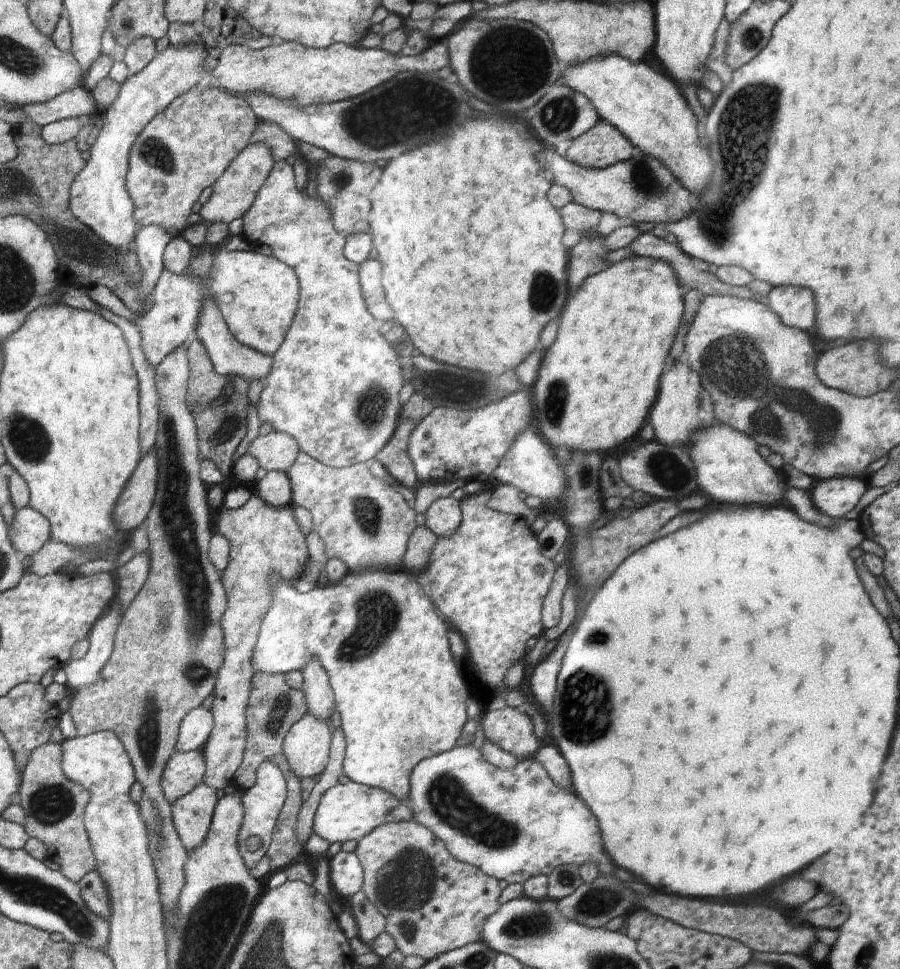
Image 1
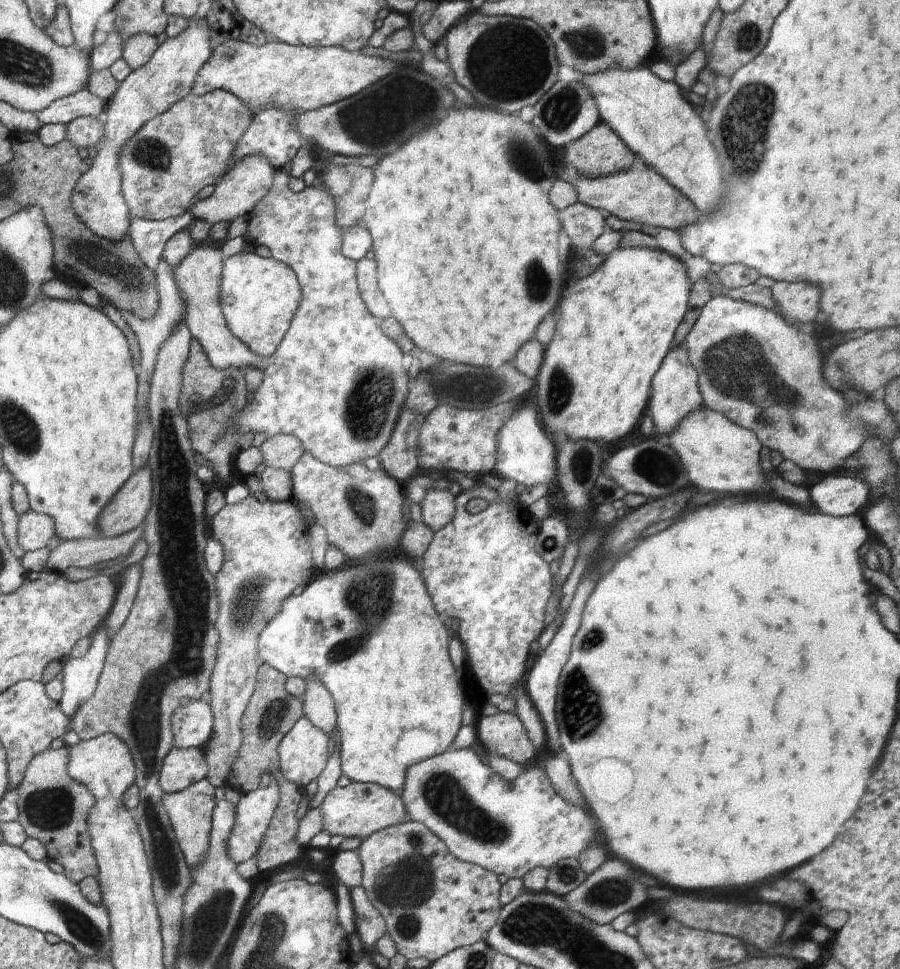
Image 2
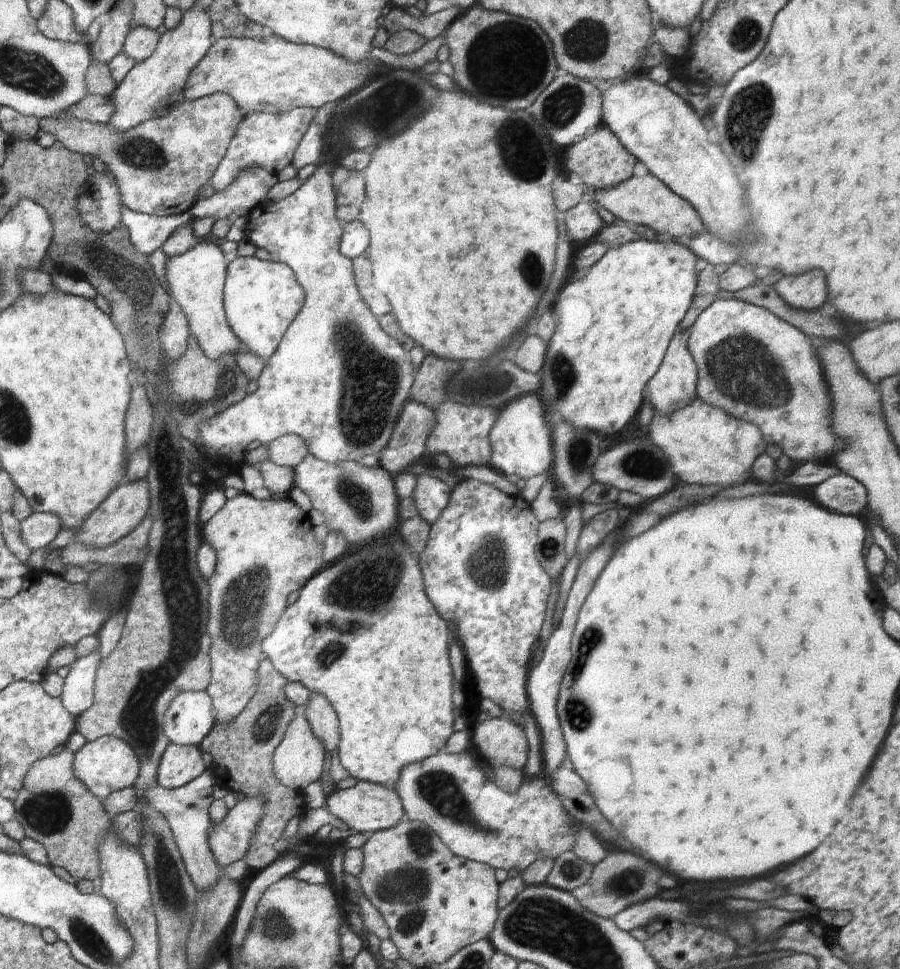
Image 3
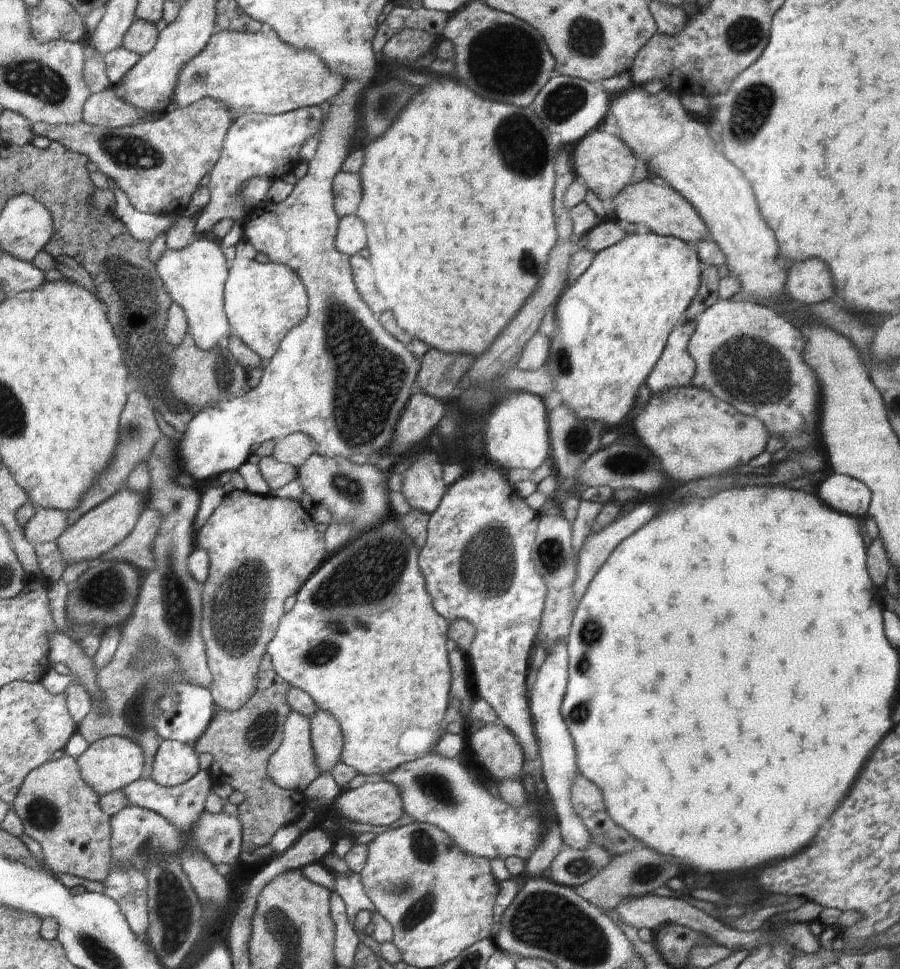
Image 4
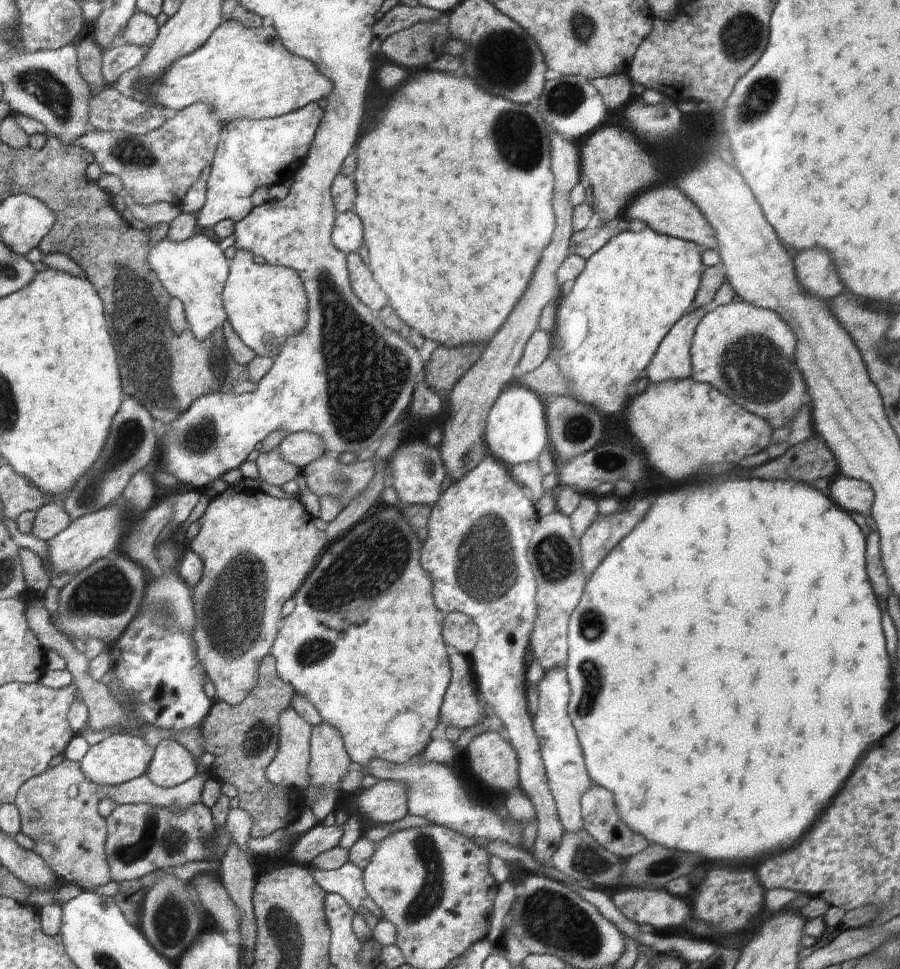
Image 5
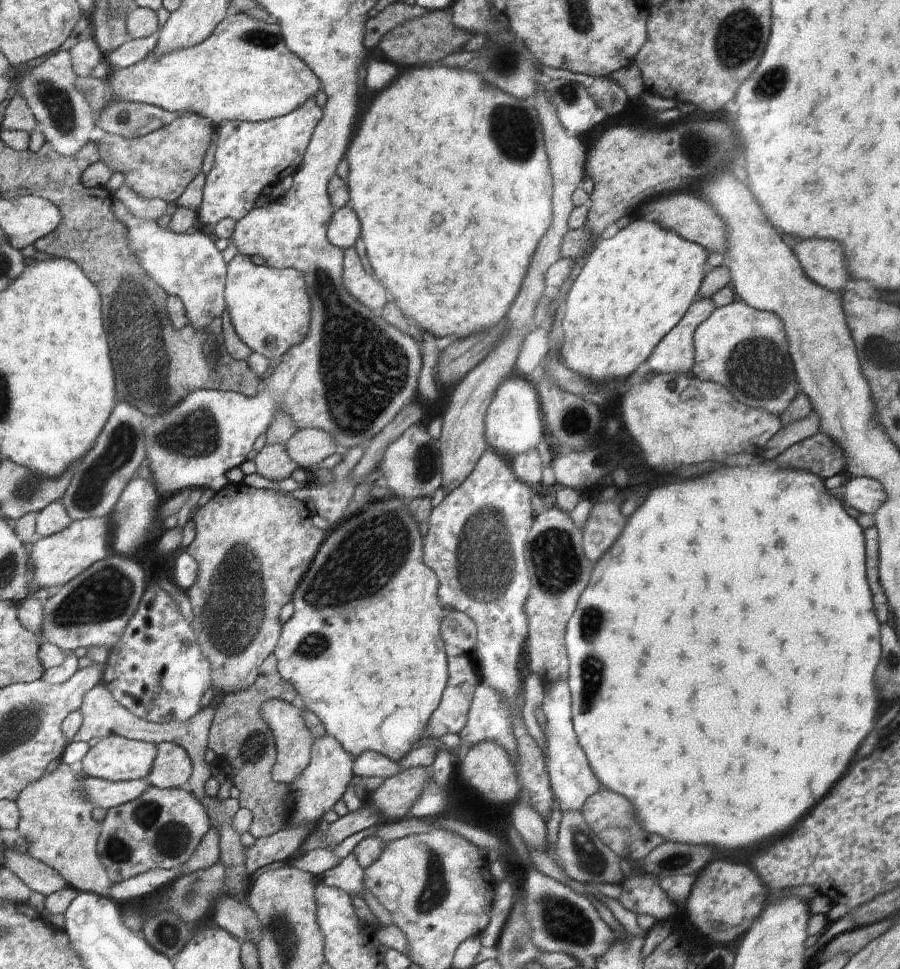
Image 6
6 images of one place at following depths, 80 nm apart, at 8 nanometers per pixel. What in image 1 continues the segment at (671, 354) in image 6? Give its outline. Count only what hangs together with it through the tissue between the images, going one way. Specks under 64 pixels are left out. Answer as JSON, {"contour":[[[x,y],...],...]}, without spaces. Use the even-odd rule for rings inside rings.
{"contour":[[[680,356],[660,377],[657,384],[657,397],[650,409],[648,422],[652,424],[655,432],[655,440],[669,445],[678,443],[687,446],[691,434],[700,427],[707,427],[714,421],[715,412],[711,396],[702,388],[699,376],[689,367],[689,362],[684,356]]]}

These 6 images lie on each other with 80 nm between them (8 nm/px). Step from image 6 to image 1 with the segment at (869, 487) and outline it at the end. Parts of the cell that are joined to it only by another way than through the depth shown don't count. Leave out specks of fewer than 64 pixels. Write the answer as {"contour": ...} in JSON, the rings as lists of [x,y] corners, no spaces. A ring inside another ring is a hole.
{"contour":[[[834,477],[810,489],[810,495],[814,506],[835,520],[844,519],[866,491],[866,483],[856,477]]]}

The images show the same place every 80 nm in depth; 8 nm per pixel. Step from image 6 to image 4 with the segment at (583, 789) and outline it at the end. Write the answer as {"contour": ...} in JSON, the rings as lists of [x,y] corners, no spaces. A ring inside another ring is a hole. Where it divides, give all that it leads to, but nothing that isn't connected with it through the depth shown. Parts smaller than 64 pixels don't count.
{"contour":[[[566,641],[557,643],[550,651],[546,652],[544,662],[536,674],[534,689],[528,694],[529,709],[533,718],[533,727],[539,744],[541,765],[543,768],[544,782],[557,818],[561,835],[566,846],[575,849],[585,849],[591,840],[588,829],[584,826],[582,819],[575,813],[571,788],[575,778],[580,774],[577,765],[577,754],[574,741],[570,731],[567,729],[560,705],[564,700],[568,682],[568,653]]]}

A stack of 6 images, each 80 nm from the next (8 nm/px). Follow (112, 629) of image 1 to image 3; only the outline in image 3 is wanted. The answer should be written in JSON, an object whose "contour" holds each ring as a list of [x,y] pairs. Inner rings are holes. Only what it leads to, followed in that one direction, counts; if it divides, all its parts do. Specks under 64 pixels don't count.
{"contour":[[[99,650],[78,658],[64,679],[63,693],[58,698],[75,718],[92,706],[95,674],[100,660]]]}

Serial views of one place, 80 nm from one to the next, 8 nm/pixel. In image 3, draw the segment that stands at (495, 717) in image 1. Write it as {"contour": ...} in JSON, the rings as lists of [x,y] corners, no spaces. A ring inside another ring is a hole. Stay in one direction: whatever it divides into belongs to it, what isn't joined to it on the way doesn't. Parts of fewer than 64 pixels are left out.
{"contour":[[[508,716],[488,717],[478,723],[471,736],[482,756],[494,767],[512,767],[522,771],[528,758],[528,743],[523,728]]]}

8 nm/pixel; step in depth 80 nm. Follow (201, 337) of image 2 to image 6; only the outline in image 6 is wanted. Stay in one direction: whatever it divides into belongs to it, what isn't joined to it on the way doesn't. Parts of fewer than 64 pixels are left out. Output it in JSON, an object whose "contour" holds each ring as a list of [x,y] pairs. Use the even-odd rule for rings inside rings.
{"contour":[[[121,200],[113,201],[116,218],[127,228],[131,251],[162,290],[182,299],[190,324],[204,328],[210,326],[216,318],[220,318],[227,308],[224,306],[226,261],[216,250],[215,241],[210,235],[202,234],[198,228],[192,233],[172,232],[154,219],[146,220],[136,216]]]}

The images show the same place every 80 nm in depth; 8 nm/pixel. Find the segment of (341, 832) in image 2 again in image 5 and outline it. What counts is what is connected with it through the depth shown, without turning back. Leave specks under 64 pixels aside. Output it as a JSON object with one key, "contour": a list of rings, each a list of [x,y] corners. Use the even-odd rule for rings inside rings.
{"contour":[[[381,779],[373,787],[361,790],[355,795],[354,807],[362,814],[365,823],[390,824],[404,818],[407,809],[407,784],[400,781]]]}

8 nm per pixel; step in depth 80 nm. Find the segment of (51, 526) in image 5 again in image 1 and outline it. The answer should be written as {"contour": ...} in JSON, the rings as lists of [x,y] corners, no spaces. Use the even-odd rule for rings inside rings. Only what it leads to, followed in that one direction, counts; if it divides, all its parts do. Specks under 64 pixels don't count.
{"contour":[[[30,506],[16,510],[11,539],[20,552],[25,556],[34,556],[50,538],[51,523],[43,513]]]}

